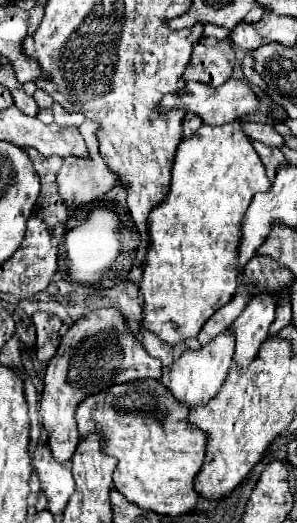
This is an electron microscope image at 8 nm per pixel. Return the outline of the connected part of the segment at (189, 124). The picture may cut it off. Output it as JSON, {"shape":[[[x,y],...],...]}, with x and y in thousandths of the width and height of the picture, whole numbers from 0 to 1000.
{"shape":[[[626,214],[626,222],[620,222],[620,233],[613,233],[613,241],[620,241],[620,264],[633,264],[633,260],[646,260],[673,241],[680,241],[687,233],[673,233],[673,226],[660,222],[660,218],[640,218],[640,214]]]}

